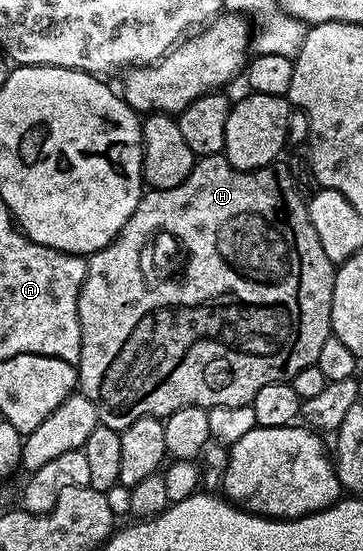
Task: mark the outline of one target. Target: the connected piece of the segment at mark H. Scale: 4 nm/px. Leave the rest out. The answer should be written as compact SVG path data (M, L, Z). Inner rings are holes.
M220 153L220 154L218 154L218 155L201 155L201 156L198 156L198 158L196 158L196 161L195 161L195 164L194 164L194 165L193 165L193 169L192 169L192 170L191 170L191 172L190 172L190 173L189 173L189 177L185 177L185 181L181 181L181 185L173 185L173 189L161 189L161 190L160 190L160 191L156 191L156 190L154 190L154 189L151 189L151 190L148 190L148 191L147 191L147 192L146 192L146 194L144 194L144 196L143 196L143 198L142 198L142 199L140 199L140 201L139 201L139 210L137 210L137 211L135 211L135 212L133 212L133 214L131 214L131 216L130 216L130 217L129 217L129 221L128 221L128 222L127 222L127 223L126 223L126 225L124 225L124 227L123 227L123 229L122 229L122 231L121 231L121 232L120 232L120 234L119 234L119 235L118 235L118 236L116 236L116 237L115 237L115 238L114 238L114 239L113 239L113 240L112 240L112 242L111 242L111 243L110 243L110 245L109 245L109 246L105 246L105 247L103 247L103 248L102 248L102 249L101 249L101 250L99 250L99 251L97 251L97 252L95 252L95 254L94 254L94 255L92 255L92 256L90 256L90 258L88 258L88 259L87 259L87 272L86 272L86 273L85 273L85 281L84 281L84 282L83 282L83 284L82 284L82 285L81 285L81 293L80 293L80 294L79 294L79 300L78 300L78 301L77 301L77 317L78 317L78 318L79 318L79 324L80 324L80 325L81 325L81 361L80 361L80 362L79 362L79 381L78 381L78 384L77 384L77 387L78 387L78 390L79 390L79 391L80 391L80 392L81 392L81 393L82 393L82 395L84 395L84 396L85 396L85 397L89 397L89 401L91 401L91 402L92 402L92 403L93 403L93 409L97 409L97 417L98 417L98 418L99 418L99 421L100 421L100 424L102 424L102 426L105 426L105 427L108 427L108 428L109 428L109 429L113 429L113 430L114 430L114 431L117 431L117 432L121 432L121 431L123 431L123 430L124 430L124 429L125 429L125 428L126 428L126 427L128 427L128 426L129 426L129 425L133 425L133 421L141 421L141 417L149 417L149 416L150 416L150 415L151 415L151 416L153 416L153 417L154 417L154 419L163 419L163 418L164 418L164 417L166 417L166 416L168 416L168 415L171 415L171 414L172 414L172 413L173 413L173 412L175 412L175 411L176 411L176 410L177 410L177 409L181 409L181 408L182 408L182 407L205 407L205 408L209 408L209 407L220 407L220 406L221 406L221 405L249 405L249 404L251 404L251 402L252 402L252 401L253 401L253 397L257 397L257 389L262 389L262 387L264 387L264 385L273 385L273 381L281 381L281 382L282 382L282 383L290 383L290 381L291 381L291 379L292 379L292 378L293 378L293 377L297 377L297 373L301 373L301 369L305 369L305 368L306 368L306 367L314 367L314 366L315 366L315 362L316 362L316 361L317 361L317 353L321 353L321 345L325 345L325 341L326 341L326 340L327 340L327 339L328 339L328 338L329 338L329 337L330 337L330 335L331 335L331 334L332 334L332 333L331 333L331 302L332 302L332 301L333 301L333 285L334 285L334 284L335 284L335 272L336 272L336 270L337 270L337 267L336 267L336 264L333 264L333 263L331 263L331 262L330 262L330 261L329 261L329 257L325 257L325 249L321 249L321 241L320 241L320 239L319 239L319 238L317 238L317 229L313 229L313 221L309 221L309 213L308 213L308 212L307 212L307 205L306 205L306 202L305 202L305 199L304 199L304 196L302 196L302 197L301 197L301 196L299 196L299 195L302 195L302 194L301 194L301 191L300 191L300 188L298 188L298 187L296 187L296 186L295 186L295 182L294 182L294 181L293 181L293 177L292 177L292 176L291 176L291 172L290 172L290 170L288 170L288 168L287 168L287 167L286 167L286 166L283 166L283 167L279 167L279 166L280 166L280 165L272 165L272 166L270 166L270 167L262 167L262 168L261 168L261 169L253 169L253 170L252 170L252 171L242 171L242 170L241 170L241 169L237 169L237 168L236 168L236 167L234 167L234 165L233 165L233 164L232 164L232 163L230 163L230 162L229 162L229 161L228 161L228 159L227 159L227 156L226 156L226 155L224 155L224 154L222 154L222 153ZM147 233L163 233L163 241L165 241L165 245L163 245L163 247L157 247L157 249L159 249L159 267L161 267L161 265L163 265L163 297L133 297L133 293L135 293L135 295L137 295L137 289L135 289L135 285L137 285L137 283L139 283L139 285L141 285L141 281L143 281L143 277L141 277L141 271L137 271L137 269L135 269L135 255L137 255L137 247L135 247L135 245L133 245L133 243L131 243L131 241L133 241L133 239L137 239L137 235L139 235L139 247L141 247L141 245L145 245L145 243L143 243L143 241L147 241Z

